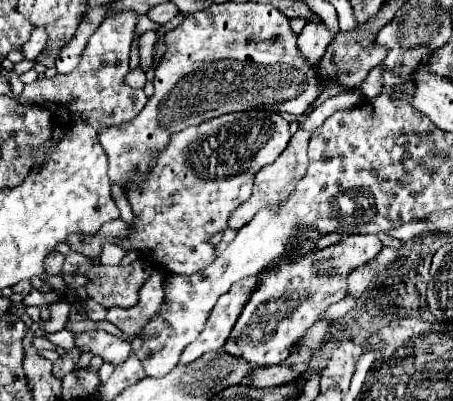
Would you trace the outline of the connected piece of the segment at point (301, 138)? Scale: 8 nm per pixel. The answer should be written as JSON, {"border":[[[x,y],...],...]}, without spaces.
{"border":[[[297,130],[293,134],[293,138],[289,140],[289,146],[287,150],[283,150],[283,154],[277,158],[277,162],[273,164],[267,164],[263,166],[257,176],[255,176],[255,184],[253,184],[253,194],[249,198],[249,202],[243,202],[231,216],[229,216],[229,228],[233,230],[239,230],[243,228],[245,224],[249,224],[253,220],[253,216],[261,210],[261,208],[269,208],[269,206],[277,206],[277,202],[283,202],[291,192],[293,192],[293,186],[297,184],[297,178],[303,178],[305,170],[307,170],[307,144],[309,144],[309,138],[311,138],[311,132],[305,132],[305,130]]]}

